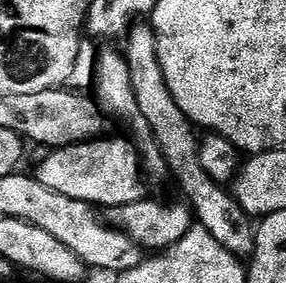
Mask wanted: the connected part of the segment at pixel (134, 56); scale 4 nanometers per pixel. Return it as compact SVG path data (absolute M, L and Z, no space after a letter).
M137 22L127 36L126 42L128 42L126 58L130 65L139 108L142 109L142 115L146 117L152 135L162 149L164 159L168 162L170 175L180 182L185 195L183 198L192 208L199 226L205 227L224 249L230 249L230 253L238 257L251 257L256 252L257 224L253 216L244 212L231 190L227 186L215 183L206 173L206 169L202 169L197 128L188 120L186 113L178 109L178 101L174 101L166 85L166 77L162 73L162 65L158 57L156 32L153 31L151 22Z

